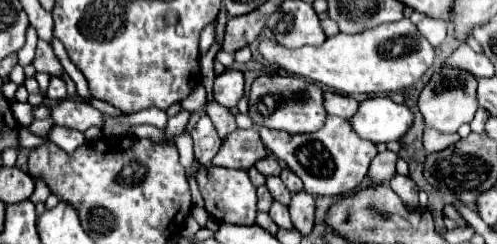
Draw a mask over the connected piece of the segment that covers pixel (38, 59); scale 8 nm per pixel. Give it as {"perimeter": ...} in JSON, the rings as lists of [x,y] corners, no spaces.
{"perimeter":[[[38,41],[36,57],[34,57],[34,69],[42,71],[42,73],[48,73],[48,75],[58,75],[58,77],[64,73],[64,69],[62,69],[60,61],[56,59],[50,43]]]}

